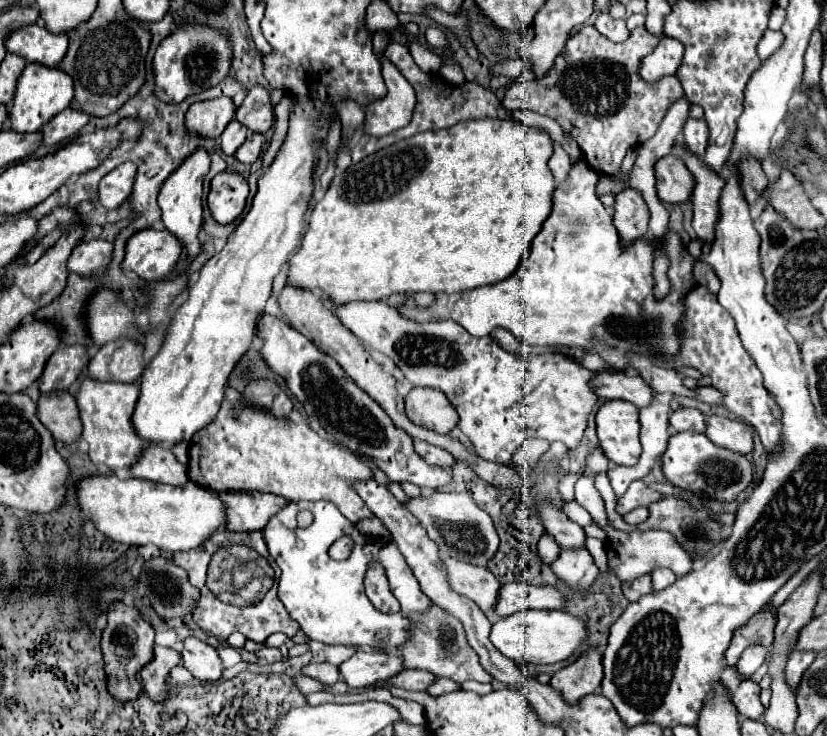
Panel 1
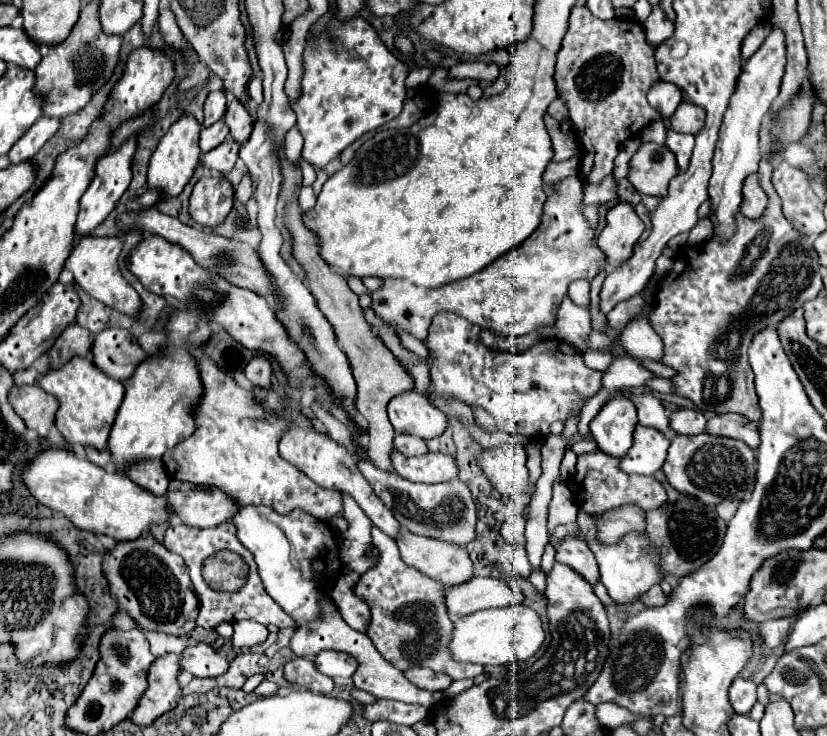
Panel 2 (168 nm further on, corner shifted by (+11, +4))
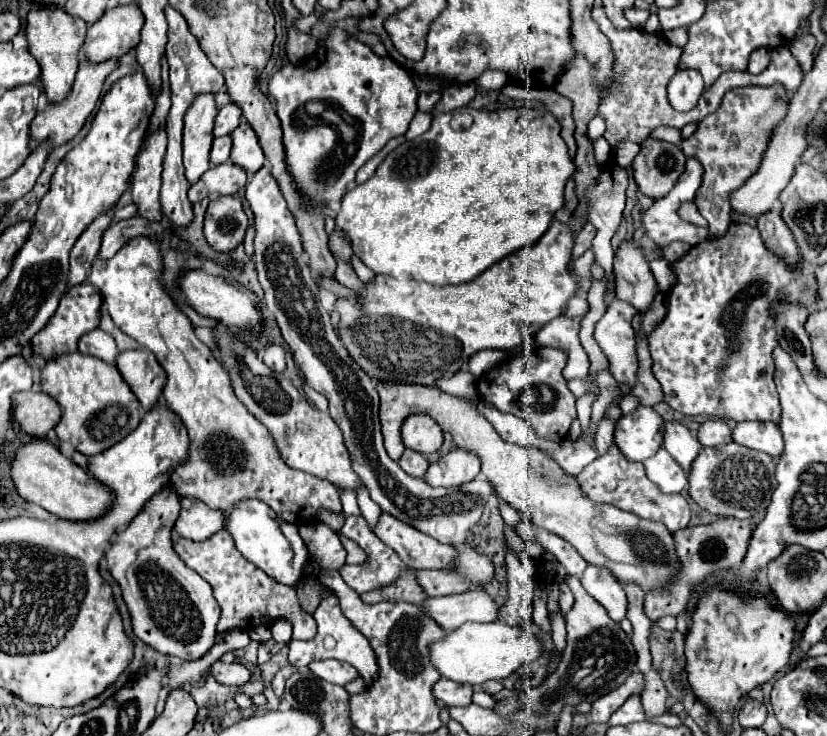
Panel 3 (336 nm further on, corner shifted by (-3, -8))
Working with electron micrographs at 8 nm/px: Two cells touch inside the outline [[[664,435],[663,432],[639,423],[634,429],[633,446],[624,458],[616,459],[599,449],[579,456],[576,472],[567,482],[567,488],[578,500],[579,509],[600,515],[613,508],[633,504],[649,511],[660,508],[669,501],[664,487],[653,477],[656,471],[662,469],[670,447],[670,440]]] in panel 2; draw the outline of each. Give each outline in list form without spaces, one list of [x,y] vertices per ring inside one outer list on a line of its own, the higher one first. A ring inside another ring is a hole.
[[[640,423],[636,425],[633,446],[620,459],[619,470],[628,474],[653,476],[662,469],[670,447],[670,440],[664,435],[663,432]]]
[[[597,449],[594,453],[578,457],[576,472],[567,482],[569,488],[578,500],[579,509],[593,514],[604,514],[627,504],[642,508],[644,511],[653,510],[663,506],[669,501],[662,484],[653,476],[628,474],[619,470],[620,459],[608,456]]]

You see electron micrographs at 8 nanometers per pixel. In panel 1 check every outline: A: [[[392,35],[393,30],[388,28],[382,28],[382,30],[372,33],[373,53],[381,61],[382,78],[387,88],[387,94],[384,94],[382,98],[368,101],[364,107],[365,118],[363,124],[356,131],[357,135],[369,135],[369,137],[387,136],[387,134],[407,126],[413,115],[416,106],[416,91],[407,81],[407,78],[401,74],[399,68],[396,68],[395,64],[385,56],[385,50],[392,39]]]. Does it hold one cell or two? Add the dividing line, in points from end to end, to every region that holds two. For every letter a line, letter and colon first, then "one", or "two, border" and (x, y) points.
A: one

